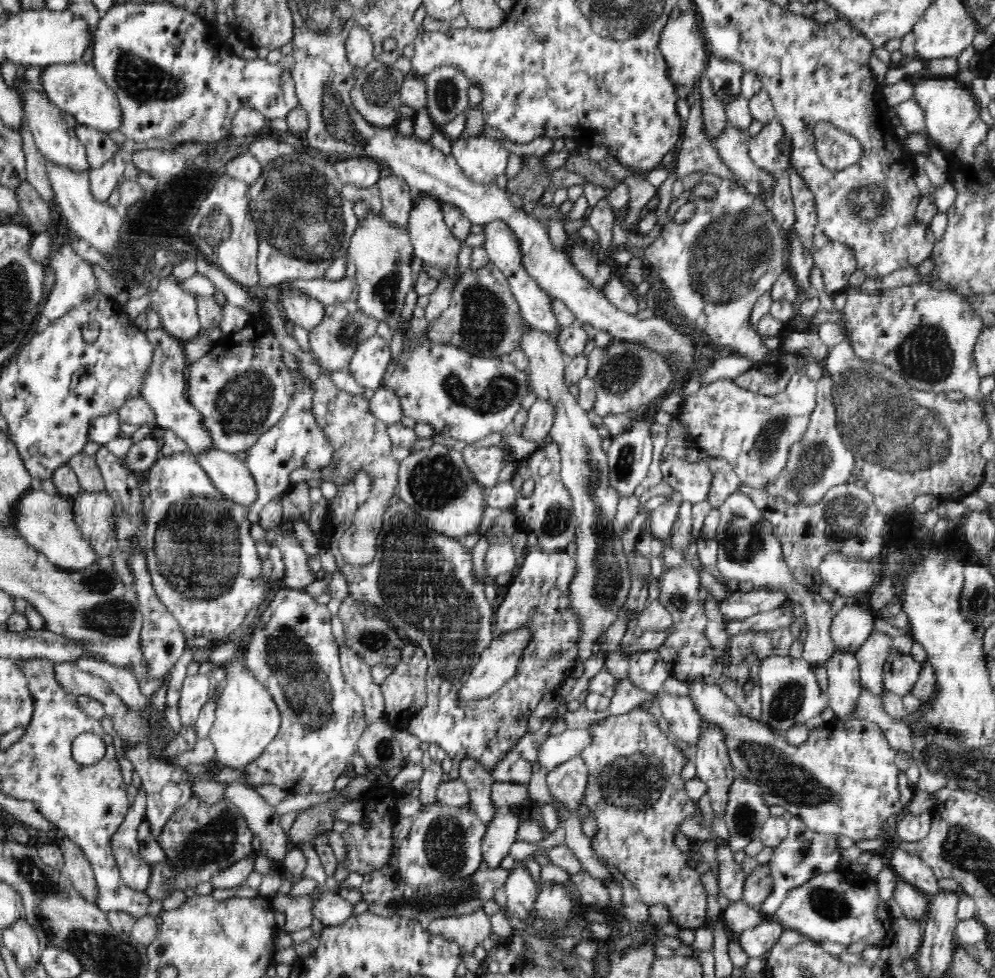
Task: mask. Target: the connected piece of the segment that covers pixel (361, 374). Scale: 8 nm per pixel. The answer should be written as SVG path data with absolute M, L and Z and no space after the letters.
M376 334L358 346L350 360L348 371L360 386L374 391L379 388L379 383L391 364L389 345Z

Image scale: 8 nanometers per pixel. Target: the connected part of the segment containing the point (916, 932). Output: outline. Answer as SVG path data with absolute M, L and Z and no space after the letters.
M905 916L892 921L893 937L897 943L897 950L902 960L910 960L918 954L922 944L923 923L919 920L910 920Z

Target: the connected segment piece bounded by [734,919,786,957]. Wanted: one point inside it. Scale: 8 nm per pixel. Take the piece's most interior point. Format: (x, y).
(756, 941)

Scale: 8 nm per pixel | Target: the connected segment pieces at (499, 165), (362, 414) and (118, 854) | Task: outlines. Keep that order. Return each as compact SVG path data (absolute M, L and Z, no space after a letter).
M481 134L453 140L451 155L469 179L486 184L494 183L498 175L504 174L509 152L500 139Z
M327 372L320 374L314 383L311 411L334 449L330 462L320 468L320 482L333 479L337 488L344 488L346 484L354 482L360 472L366 473L369 478L367 502L358 507L350 522L350 528L338 540L338 549L346 562L351 565L365 565L375 559L377 538L381 532L385 510L390 498L394 498L394 494L398 492L399 481L396 475L400 463L392 455L393 442L389 437L388 425L369 410L369 400L363 395L340 390Z
M142 787L110 842L123 884L140 892L147 889L151 877L151 864L140 857L139 849L144 845L137 838L137 830L145 820L146 805L147 796Z

